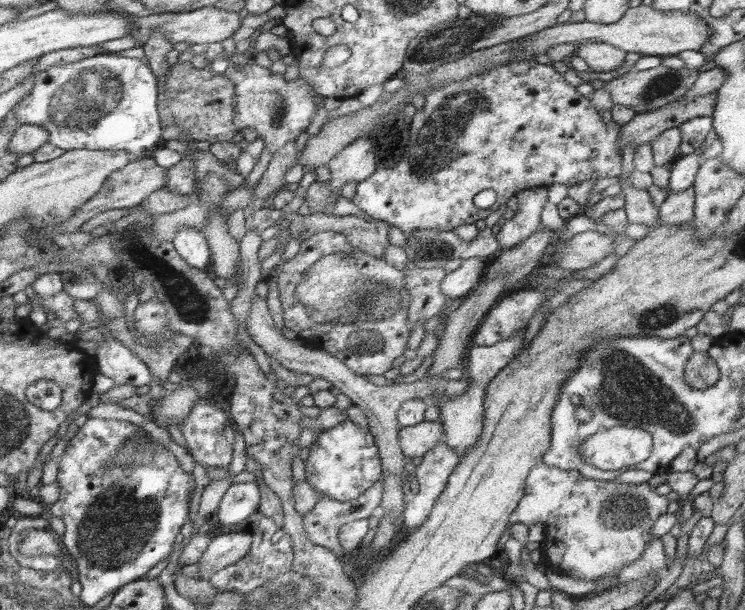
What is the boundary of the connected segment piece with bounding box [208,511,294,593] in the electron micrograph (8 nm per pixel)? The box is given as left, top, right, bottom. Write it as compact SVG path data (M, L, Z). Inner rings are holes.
M259 511L253 513L248 519L236 527L221 528L217 532L227 532L229 530L248 531L252 536L252 547L250 553L242 559L223 570L214 573L208 578L212 586L218 590L233 590L241 593L250 592L292 569L294 564L294 550L292 550L291 538L286 536L277 544L272 544L273 535L280 530L274 519L262 515Z

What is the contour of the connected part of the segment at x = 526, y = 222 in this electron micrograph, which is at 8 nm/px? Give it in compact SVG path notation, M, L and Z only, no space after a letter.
M534 187L517 195L518 210L511 219L500 223L496 234L501 250L514 248L526 237L532 236L541 227L541 212L548 201L548 187Z

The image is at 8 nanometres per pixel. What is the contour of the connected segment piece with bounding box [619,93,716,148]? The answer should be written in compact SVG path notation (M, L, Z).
M716 94L700 96L694 100L678 100L656 111L636 114L633 119L622 125L622 137L619 138L622 148L631 144L636 148L646 144L672 127L693 118L711 117L716 104Z

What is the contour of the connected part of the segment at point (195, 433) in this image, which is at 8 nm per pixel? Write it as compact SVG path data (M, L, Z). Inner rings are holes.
M212 404L196 405L192 412L179 425L187 444L187 450L194 460L202 466L213 465L227 467L232 462L232 445L234 444L235 422L230 422L224 410Z

